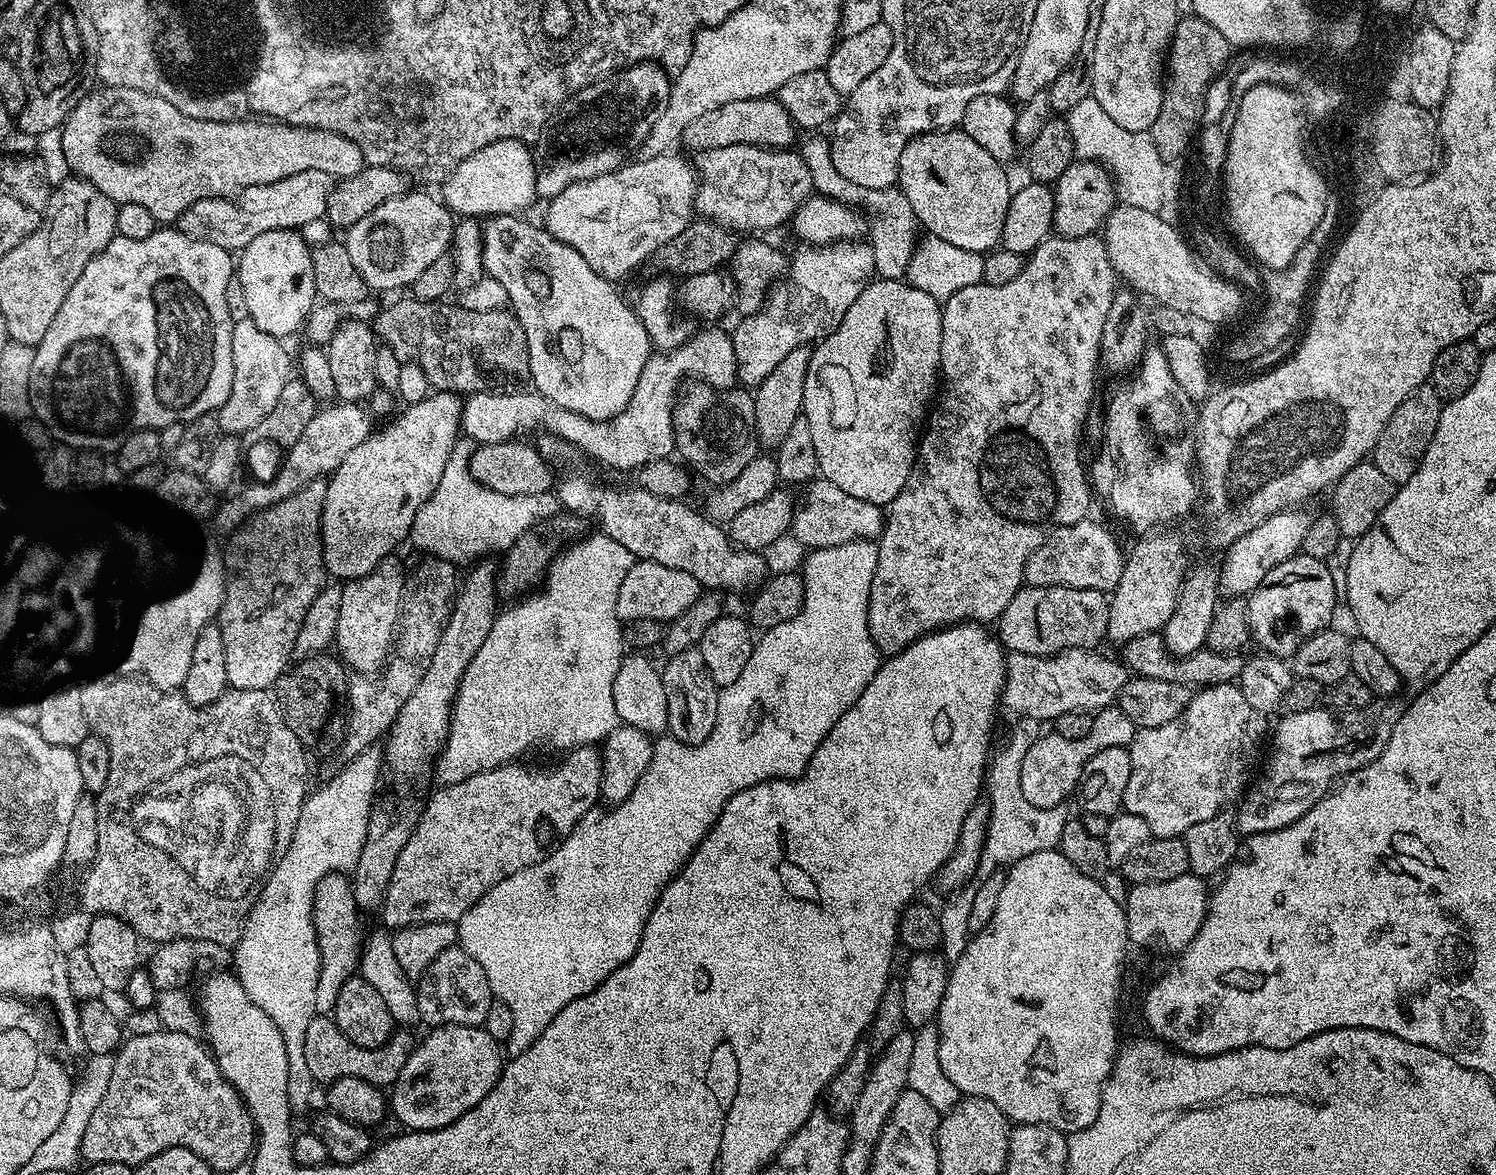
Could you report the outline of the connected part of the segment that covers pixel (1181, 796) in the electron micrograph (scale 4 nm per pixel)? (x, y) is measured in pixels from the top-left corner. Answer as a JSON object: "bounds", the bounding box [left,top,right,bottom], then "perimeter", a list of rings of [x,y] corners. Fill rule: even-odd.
{"bounds":[1123,683,1265,837],"perimeter":[[[1235,683],[1199,689],[1172,722],[1166,722],[1166,726],[1139,729],[1132,739],[1128,748],[1130,782],[1126,786],[1123,811],[1142,818],[1153,837],[1183,837],[1190,826],[1206,822],[1206,818],[1214,818],[1214,814],[1225,811],[1228,803],[1245,791],[1248,771],[1260,752],[1264,720],[1265,717],[1242,698],[1242,690]]]}

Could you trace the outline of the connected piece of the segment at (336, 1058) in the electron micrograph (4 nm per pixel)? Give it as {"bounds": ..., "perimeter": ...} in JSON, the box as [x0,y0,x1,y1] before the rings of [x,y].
{"bounds":[306,1015,414,1086],"perimeter":[[[313,1015],[310,1026],[306,1026],[306,1067],[310,1069],[313,1081],[321,1086],[330,1085],[338,1078],[362,1078],[377,1086],[391,1086],[402,1074],[402,1066],[406,1066],[414,1047],[414,1039],[408,1032],[411,1031],[397,1030],[382,1046],[363,1048],[354,1046],[354,1042],[338,1030],[331,1015]]]}

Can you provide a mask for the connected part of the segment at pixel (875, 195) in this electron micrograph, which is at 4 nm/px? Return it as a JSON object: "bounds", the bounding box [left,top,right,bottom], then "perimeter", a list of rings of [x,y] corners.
{"bounds":[807,159,918,280],"perimeter":[[[832,159],[809,160],[807,166],[812,174],[814,190],[819,195],[829,197],[831,200],[836,200],[849,207],[863,208],[862,206],[867,206],[870,211],[882,216],[880,232],[870,240],[875,258],[876,274],[884,280],[903,279],[907,275],[914,249],[918,243],[918,236],[915,232],[916,228],[918,230],[918,221],[904,192],[894,186],[891,188],[858,186],[857,183],[850,182],[848,178],[839,174]]]}

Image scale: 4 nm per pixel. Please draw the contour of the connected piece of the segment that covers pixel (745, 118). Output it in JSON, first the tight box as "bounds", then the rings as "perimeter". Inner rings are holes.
{"bounds":[680,98,798,154],"perimeter":[[[776,98],[740,99],[738,102],[727,103],[718,110],[710,110],[709,113],[694,118],[680,135],[680,144],[682,148],[692,151],[692,154],[734,145],[789,149],[795,145],[796,134],[798,128]]]}

